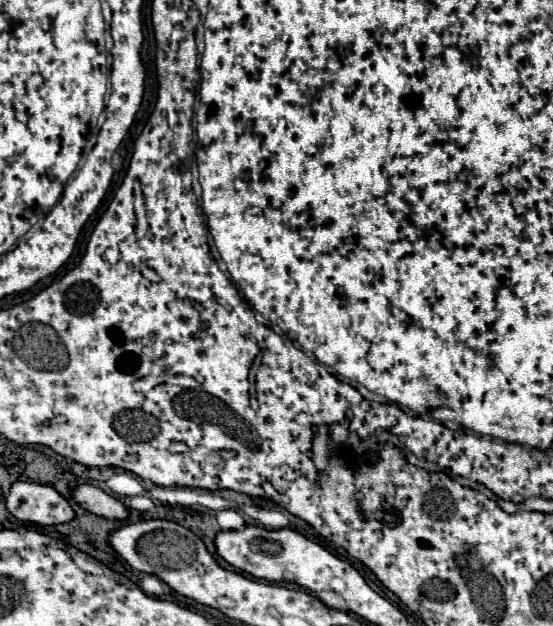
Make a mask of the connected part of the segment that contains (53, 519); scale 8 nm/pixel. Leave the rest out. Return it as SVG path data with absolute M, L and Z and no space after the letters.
M15 482L5 502L7 510L23 522L51 526L71 522L75 518L71 504L53 486L47 484Z

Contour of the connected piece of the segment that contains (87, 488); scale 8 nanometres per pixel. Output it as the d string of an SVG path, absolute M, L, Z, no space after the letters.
M83 484L73 492L73 498L81 508L89 510L91 514L103 516L107 520L127 520L129 518L129 508L119 498L109 496L97 486Z

